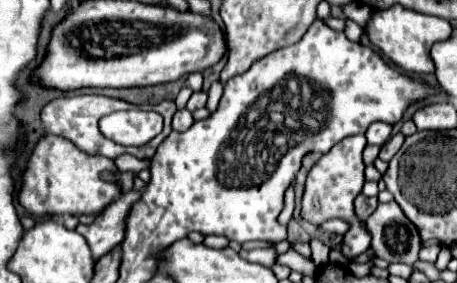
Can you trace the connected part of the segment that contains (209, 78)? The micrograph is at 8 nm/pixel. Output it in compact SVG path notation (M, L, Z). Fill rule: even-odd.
M227 53L223 56L223 58L213 67L206 69L202 74L204 77L203 87L202 89L205 92L208 92L211 84L214 81L219 81L220 72L223 70L224 66L227 62Z

